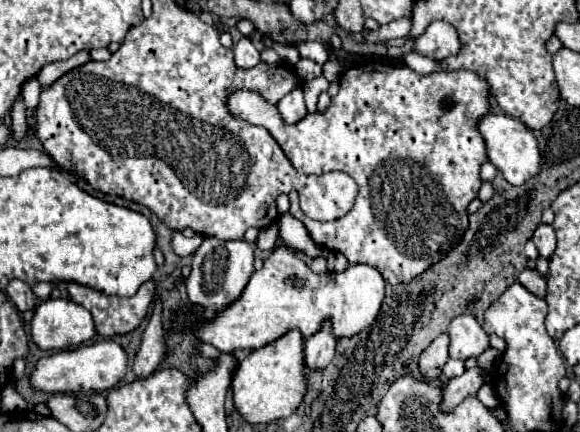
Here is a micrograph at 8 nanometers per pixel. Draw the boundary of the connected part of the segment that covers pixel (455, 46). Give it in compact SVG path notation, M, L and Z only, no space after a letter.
M433 21L421 37L415 39L415 53L431 59L447 59L461 51L461 39L457 29L447 21Z

